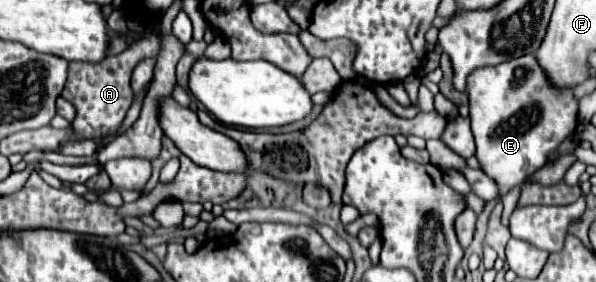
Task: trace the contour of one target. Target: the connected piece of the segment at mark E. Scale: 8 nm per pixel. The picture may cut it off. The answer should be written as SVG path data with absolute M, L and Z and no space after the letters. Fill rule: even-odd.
M534 54L498 66L482 66L466 80L472 132L476 138L474 156L478 158L482 172L496 182L500 190L498 198L502 198L540 170L546 164L548 154L574 132L578 102L574 100L572 90L556 92L550 86Z

